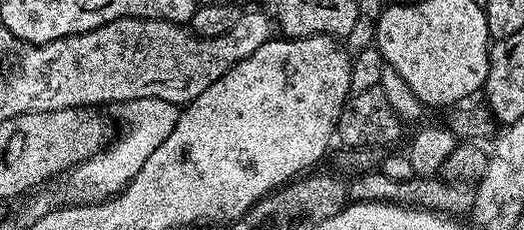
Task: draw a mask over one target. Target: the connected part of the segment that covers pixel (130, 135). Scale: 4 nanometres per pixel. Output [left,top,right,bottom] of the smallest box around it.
[69,98,181,198]

